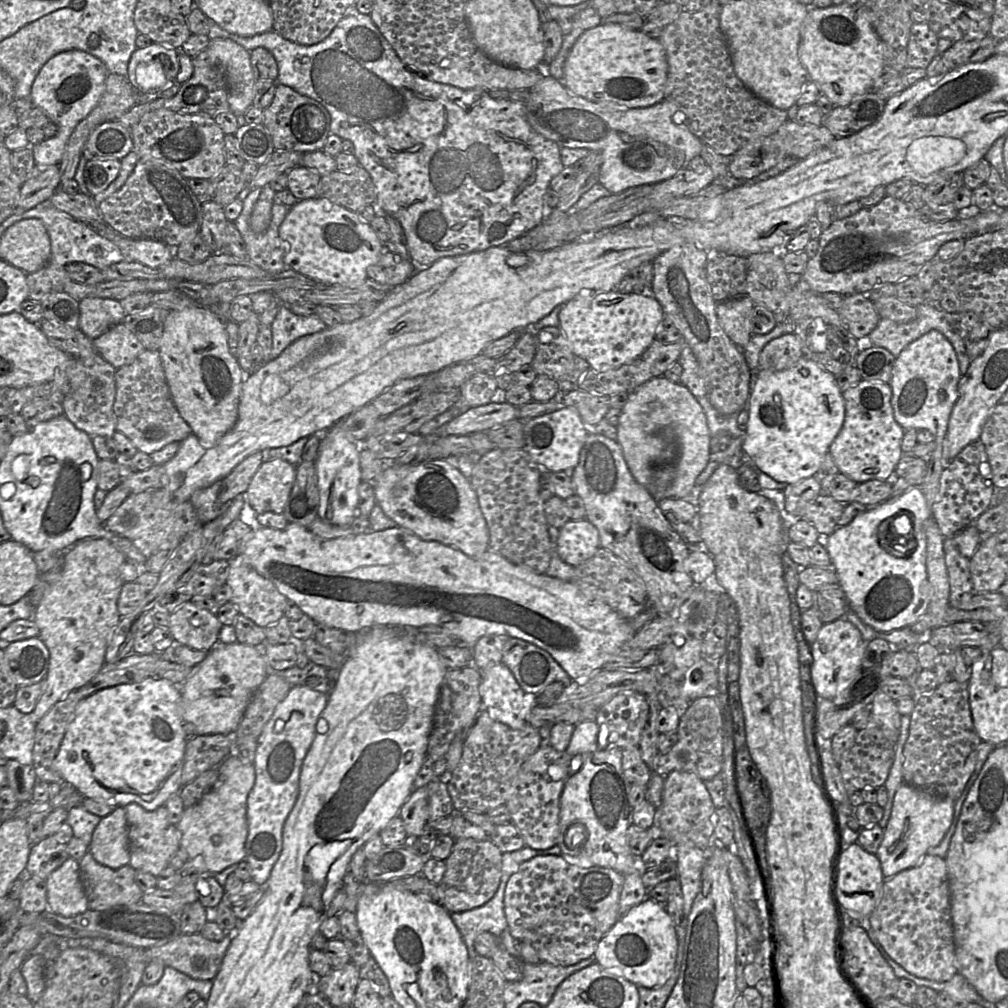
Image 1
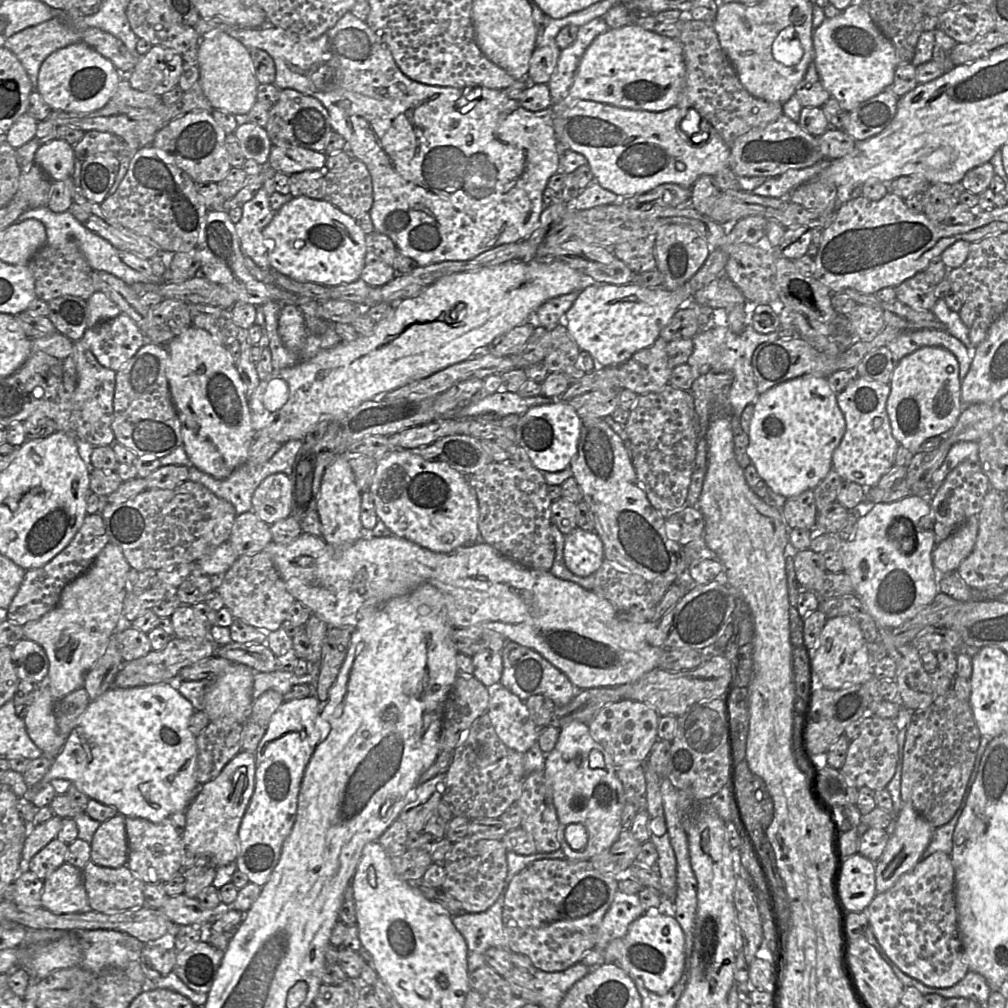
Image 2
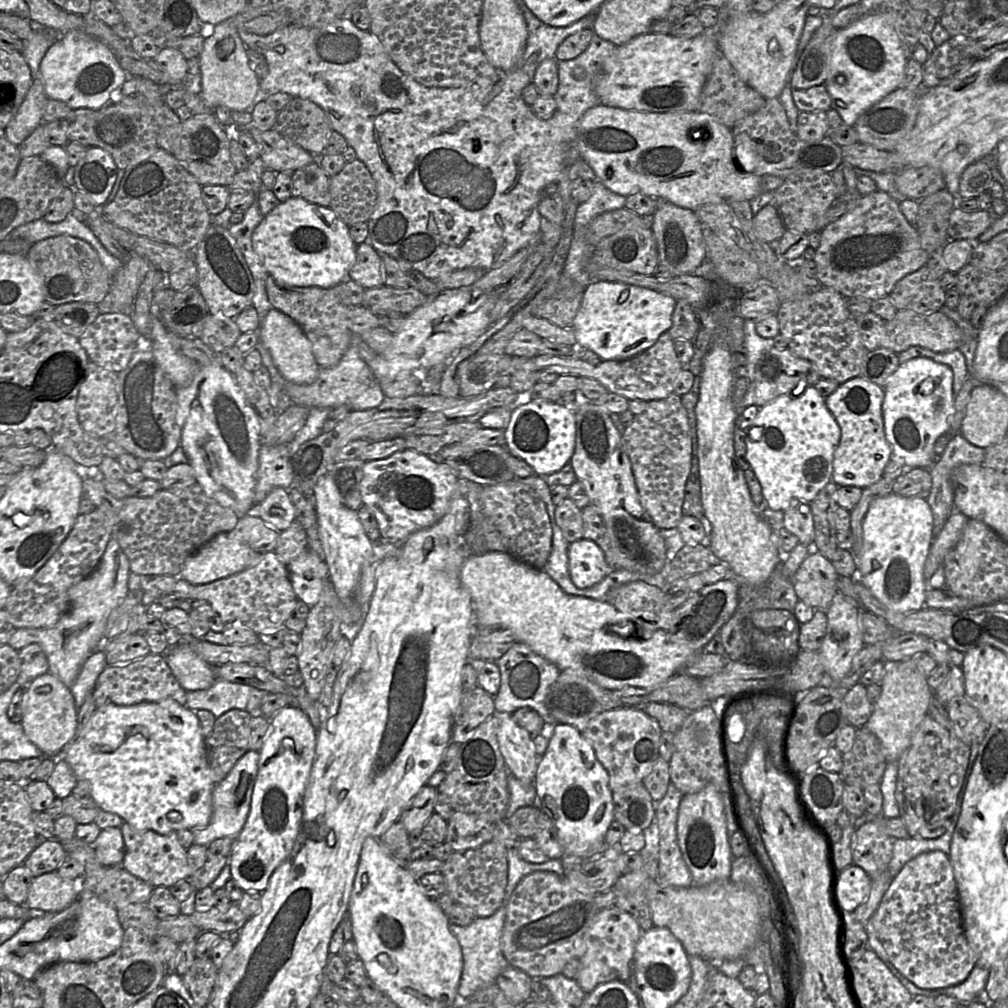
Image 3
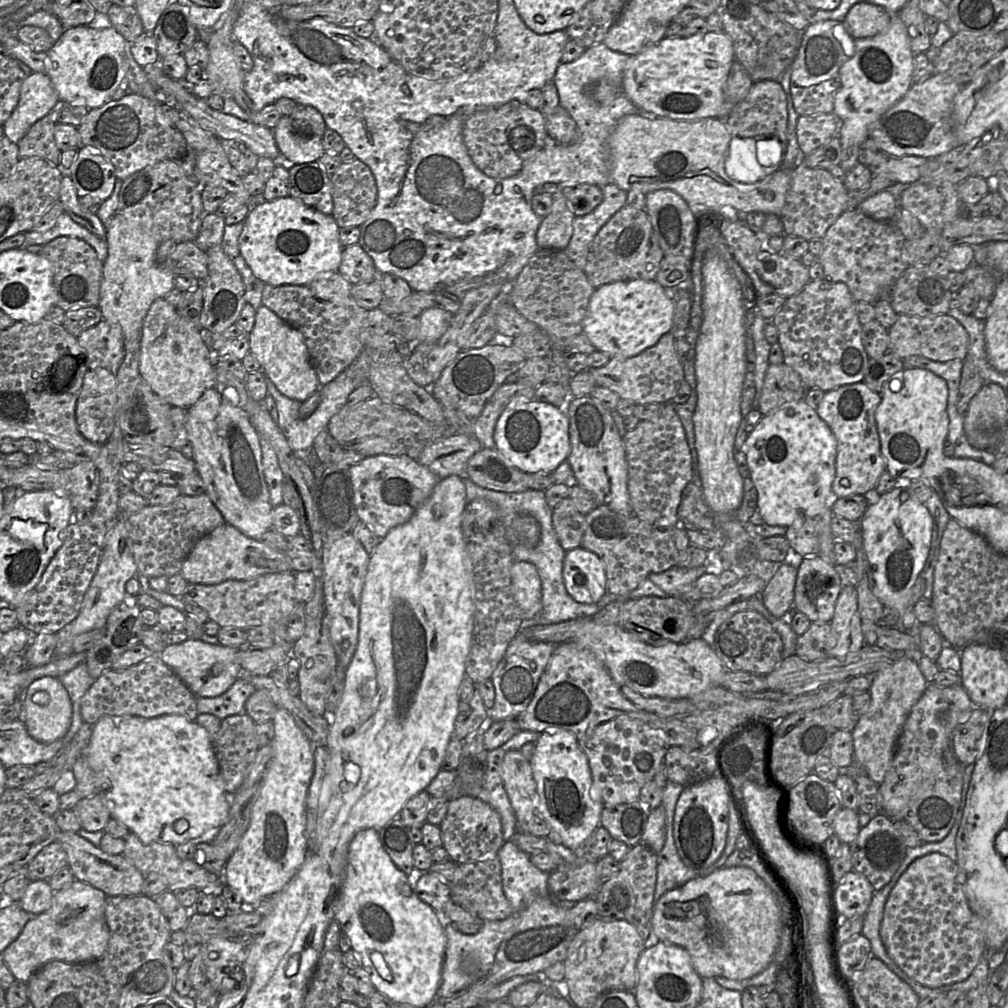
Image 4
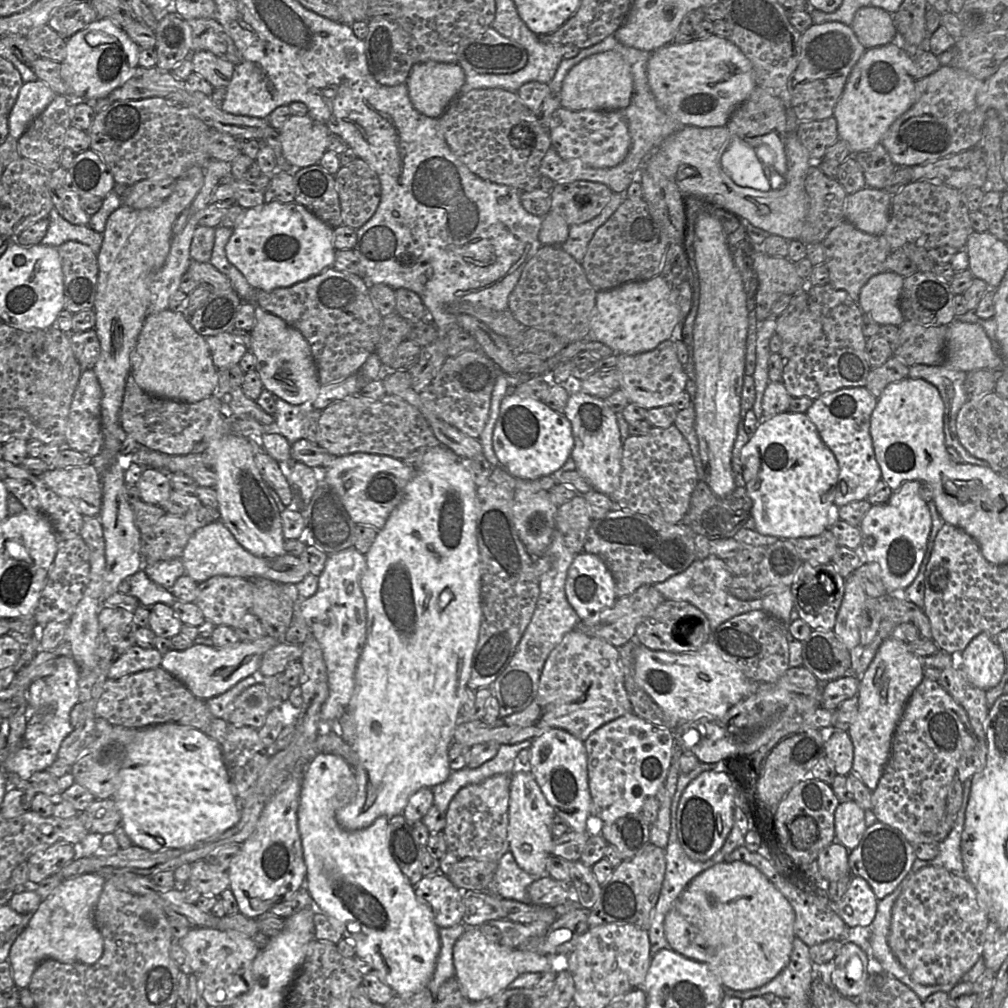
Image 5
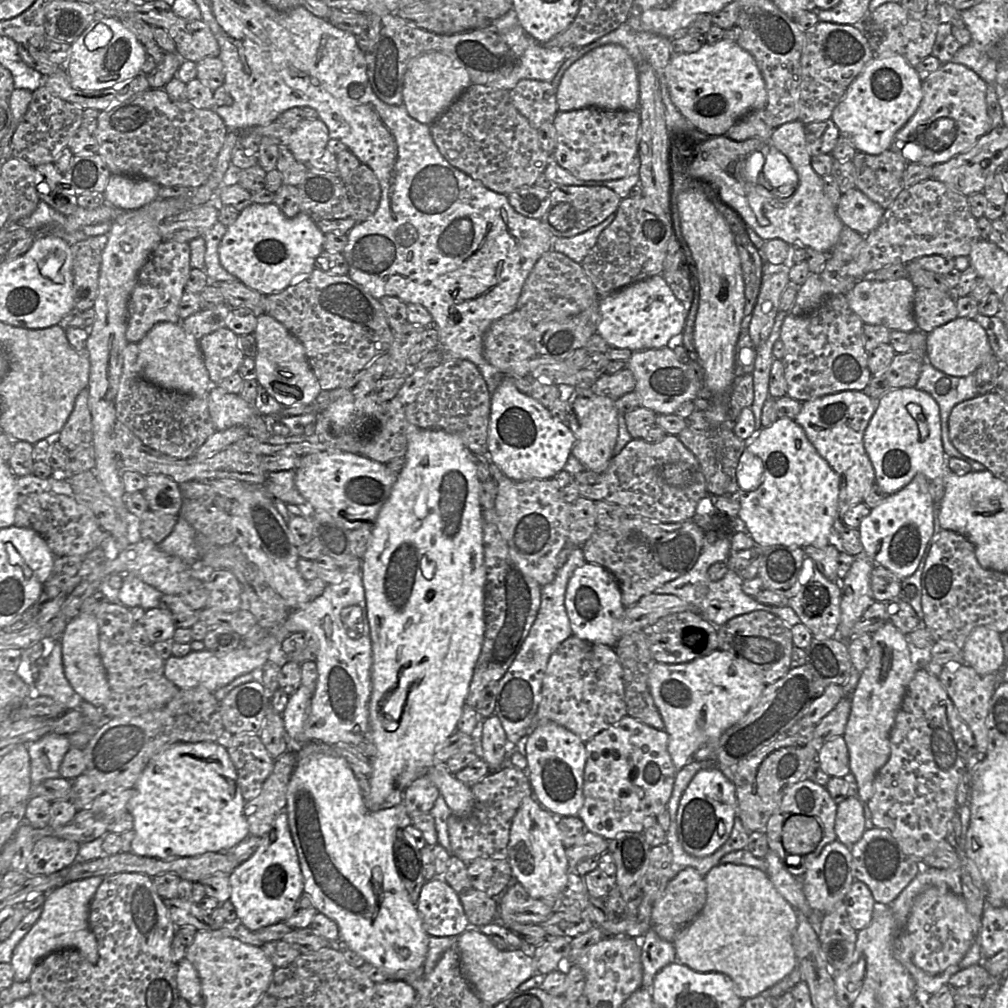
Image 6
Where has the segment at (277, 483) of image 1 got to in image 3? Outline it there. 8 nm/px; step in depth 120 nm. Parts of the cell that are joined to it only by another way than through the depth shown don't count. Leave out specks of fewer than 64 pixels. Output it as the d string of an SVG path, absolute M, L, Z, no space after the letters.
M280 487L270 491L260 504L253 506L250 513L259 516L278 532L286 530L296 521L295 508L291 502L289 491Z

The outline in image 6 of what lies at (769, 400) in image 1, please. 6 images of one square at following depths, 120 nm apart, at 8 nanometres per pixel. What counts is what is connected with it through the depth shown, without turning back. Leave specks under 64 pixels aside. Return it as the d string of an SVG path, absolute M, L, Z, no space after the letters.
M778 418L771 426L764 427L759 436L746 446L737 466L737 481L739 484L739 518L745 523L756 546L784 545L824 548L829 544L838 505L840 476L820 456L803 428L794 419Z

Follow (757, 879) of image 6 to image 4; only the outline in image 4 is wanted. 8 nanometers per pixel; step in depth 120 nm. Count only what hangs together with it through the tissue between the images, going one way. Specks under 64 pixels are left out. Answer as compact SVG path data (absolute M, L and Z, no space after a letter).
M722 867L711 874L700 874L662 895L654 905L652 930L660 941L685 949L702 978L722 976L742 980L759 974L771 962L780 938L781 910L772 890L753 869Z

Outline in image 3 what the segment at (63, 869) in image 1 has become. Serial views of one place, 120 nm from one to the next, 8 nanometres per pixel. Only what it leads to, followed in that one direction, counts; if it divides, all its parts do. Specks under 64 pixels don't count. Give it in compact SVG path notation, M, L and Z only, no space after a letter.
M57 871L45 873L33 878L25 906L36 912L60 912L77 899L79 892L79 880L63 878Z

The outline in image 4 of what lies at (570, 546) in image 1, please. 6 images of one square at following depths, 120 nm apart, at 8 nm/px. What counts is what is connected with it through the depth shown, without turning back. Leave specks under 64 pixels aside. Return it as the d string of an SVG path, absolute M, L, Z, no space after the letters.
M582 546L566 552L563 579L568 594L582 604L595 604L608 592L604 562Z

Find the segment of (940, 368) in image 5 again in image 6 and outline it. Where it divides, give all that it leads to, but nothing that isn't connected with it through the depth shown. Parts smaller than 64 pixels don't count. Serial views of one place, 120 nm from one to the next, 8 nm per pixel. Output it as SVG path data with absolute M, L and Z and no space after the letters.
M925 361L915 387L919 390L923 390L929 393L939 405L941 417L941 438L946 455L949 457L956 457L958 459L964 460L971 465L973 471L987 470L986 466L968 456L965 456L959 450L957 450L949 438L949 416L954 406L962 401L972 399L979 395L976 388L974 373L964 377L951 376L936 369L930 362Z

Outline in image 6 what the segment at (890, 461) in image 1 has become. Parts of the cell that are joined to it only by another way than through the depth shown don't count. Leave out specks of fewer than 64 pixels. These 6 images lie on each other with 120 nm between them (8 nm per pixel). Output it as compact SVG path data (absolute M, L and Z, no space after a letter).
M846 390L823 397L809 400L802 403L799 414L794 419L799 424L809 441L816 448L817 452L824 458L832 469L840 476L840 490L838 497L837 511L834 517L833 527L829 536L829 543L841 552L847 552L843 546L841 533L845 527L844 515L852 506L863 502L875 482L875 470L864 447L864 433L868 423L878 407L879 399L873 399L863 391Z

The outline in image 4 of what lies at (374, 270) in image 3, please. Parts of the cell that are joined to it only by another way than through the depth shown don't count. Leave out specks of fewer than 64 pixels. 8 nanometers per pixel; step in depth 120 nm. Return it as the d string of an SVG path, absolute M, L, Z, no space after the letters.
M359 244L343 248L338 272L352 285L379 279L373 260Z

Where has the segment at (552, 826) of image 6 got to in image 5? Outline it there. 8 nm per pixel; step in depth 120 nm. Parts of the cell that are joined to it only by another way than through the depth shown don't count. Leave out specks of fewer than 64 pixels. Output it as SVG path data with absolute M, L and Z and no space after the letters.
M529 769L514 771L510 783L509 848L518 866L537 879L547 875L546 864L552 855L554 841L551 827L555 815Z

